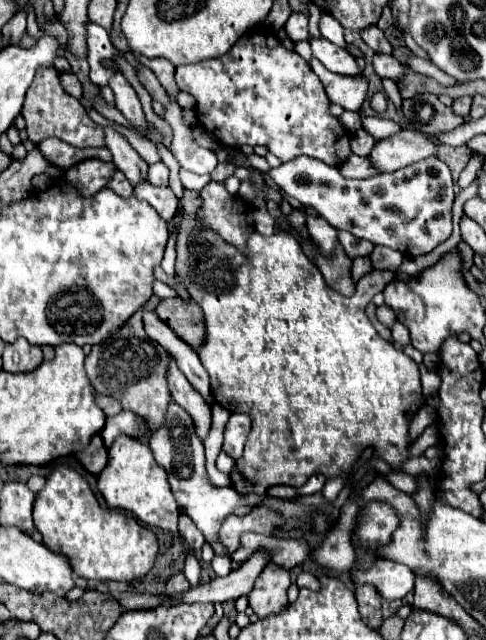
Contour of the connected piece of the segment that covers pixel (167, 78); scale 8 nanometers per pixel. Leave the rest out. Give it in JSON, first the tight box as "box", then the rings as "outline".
{"box":[140,59,180,99],"outline":[[[140,59],[140,61],[154,71],[160,85],[166,89],[166,95],[170,95],[170,99],[176,99],[180,89],[174,83],[174,65],[170,61],[166,61],[166,59]]]}

